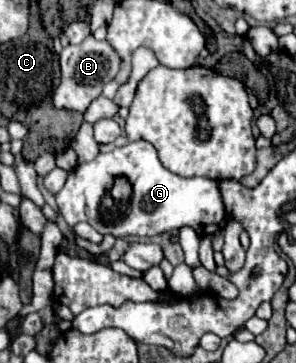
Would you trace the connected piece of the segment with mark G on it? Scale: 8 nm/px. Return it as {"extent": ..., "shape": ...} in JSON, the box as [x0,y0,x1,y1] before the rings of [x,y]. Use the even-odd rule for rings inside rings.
{"extent":[54,142,226,236],"shape":[[[130,142],[114,152],[98,154],[90,162],[78,164],[68,172],[66,184],[54,194],[56,204],[68,226],[90,222],[100,234],[122,236],[156,236],[174,232],[178,226],[192,226],[198,236],[218,234],[226,224],[226,210],[220,198],[216,180],[212,178],[184,178],[162,166],[154,146],[148,142]],[[116,178],[128,178],[132,184],[130,202],[124,208],[102,208],[106,188],[114,186]]]}

